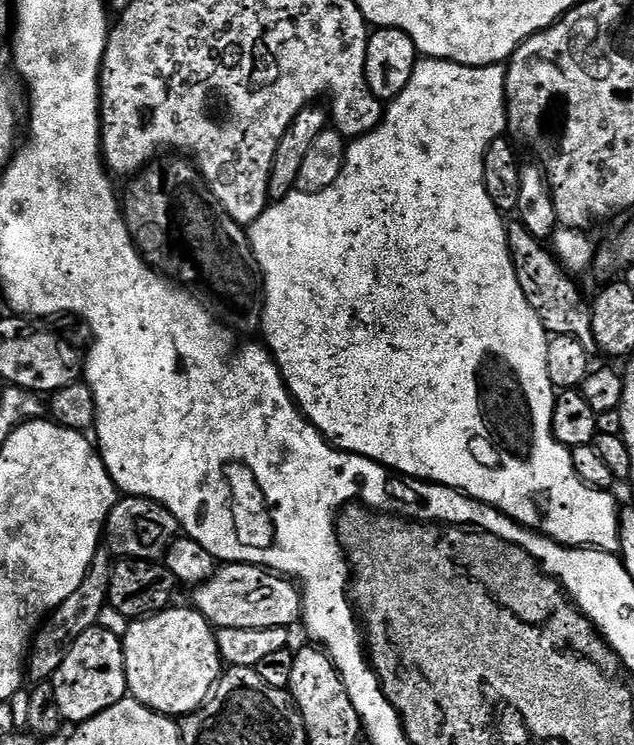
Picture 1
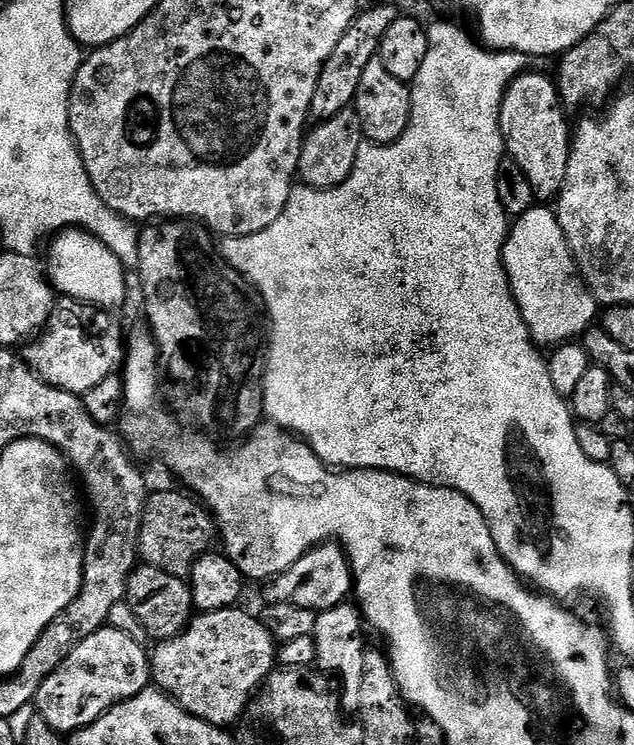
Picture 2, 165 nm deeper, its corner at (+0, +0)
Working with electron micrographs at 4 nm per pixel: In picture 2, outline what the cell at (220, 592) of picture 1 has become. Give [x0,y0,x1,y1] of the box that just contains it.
[264,542,354,614]

